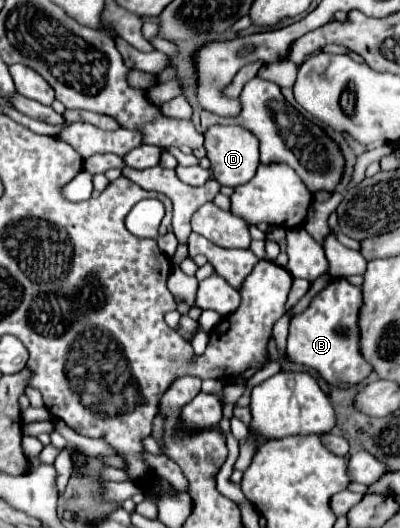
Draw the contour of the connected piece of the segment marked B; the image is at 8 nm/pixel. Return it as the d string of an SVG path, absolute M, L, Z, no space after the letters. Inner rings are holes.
M346 278L332 280L324 290L320 290L312 298L304 312L292 318L288 334L290 362L316 370L328 384L340 390L358 386L374 370L372 364L366 362L360 354L360 330L358 330L360 308L362 288L352 286Z

